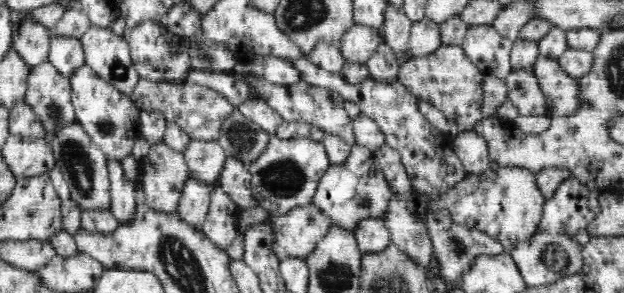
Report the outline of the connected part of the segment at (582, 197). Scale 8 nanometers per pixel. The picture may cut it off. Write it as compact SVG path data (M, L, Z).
M573 177L566 178L544 203L540 229L575 237L598 214L598 194Z

